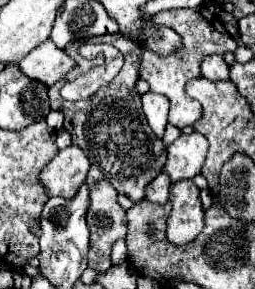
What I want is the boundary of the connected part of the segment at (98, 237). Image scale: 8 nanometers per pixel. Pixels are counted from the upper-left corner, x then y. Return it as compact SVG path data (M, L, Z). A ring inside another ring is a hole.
M97 181L89 189L87 225L91 231L91 243L87 253L87 265L95 271L107 271L111 267L111 245L127 235L127 217L117 203L117 191L107 181Z

